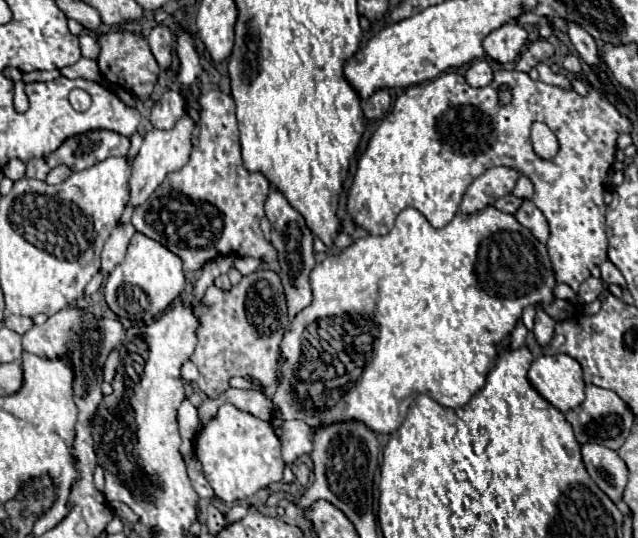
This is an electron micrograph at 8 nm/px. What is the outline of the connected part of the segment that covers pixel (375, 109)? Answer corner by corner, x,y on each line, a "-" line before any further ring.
377,89
369,99
361,103
367,119
381,119
391,109
391,95
387,89

